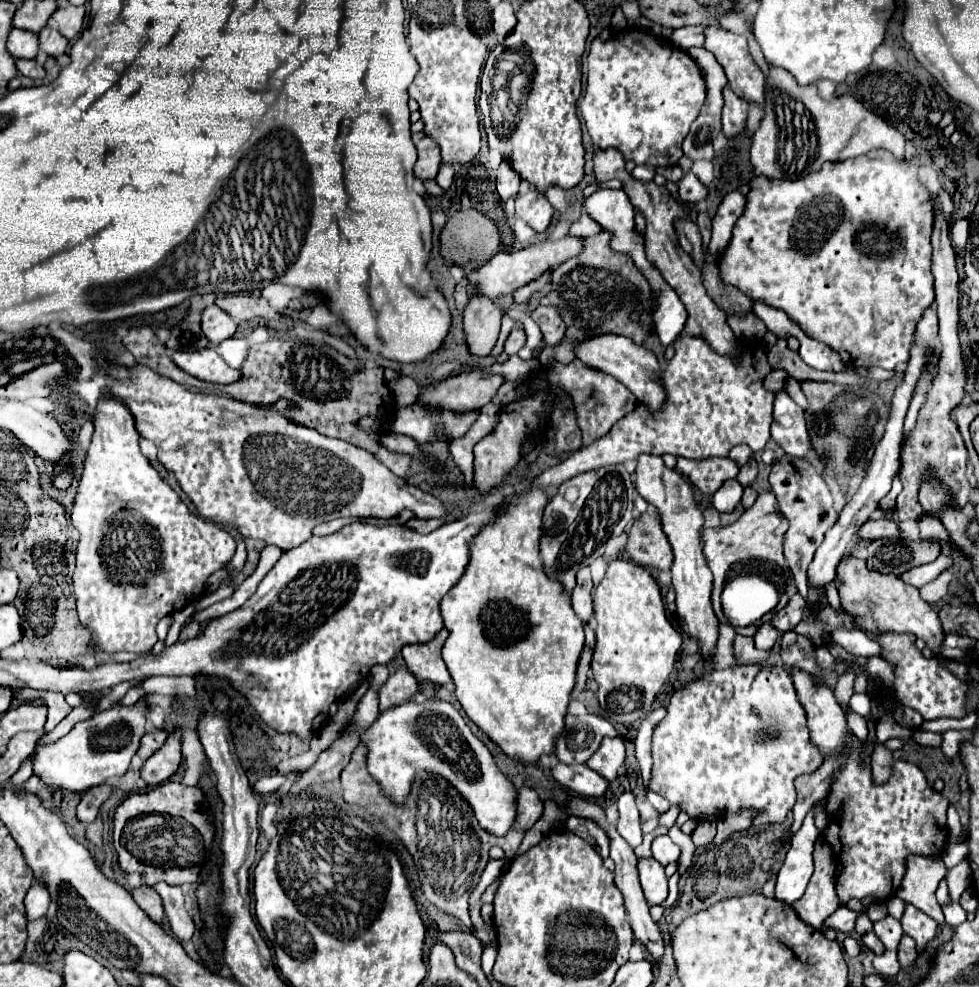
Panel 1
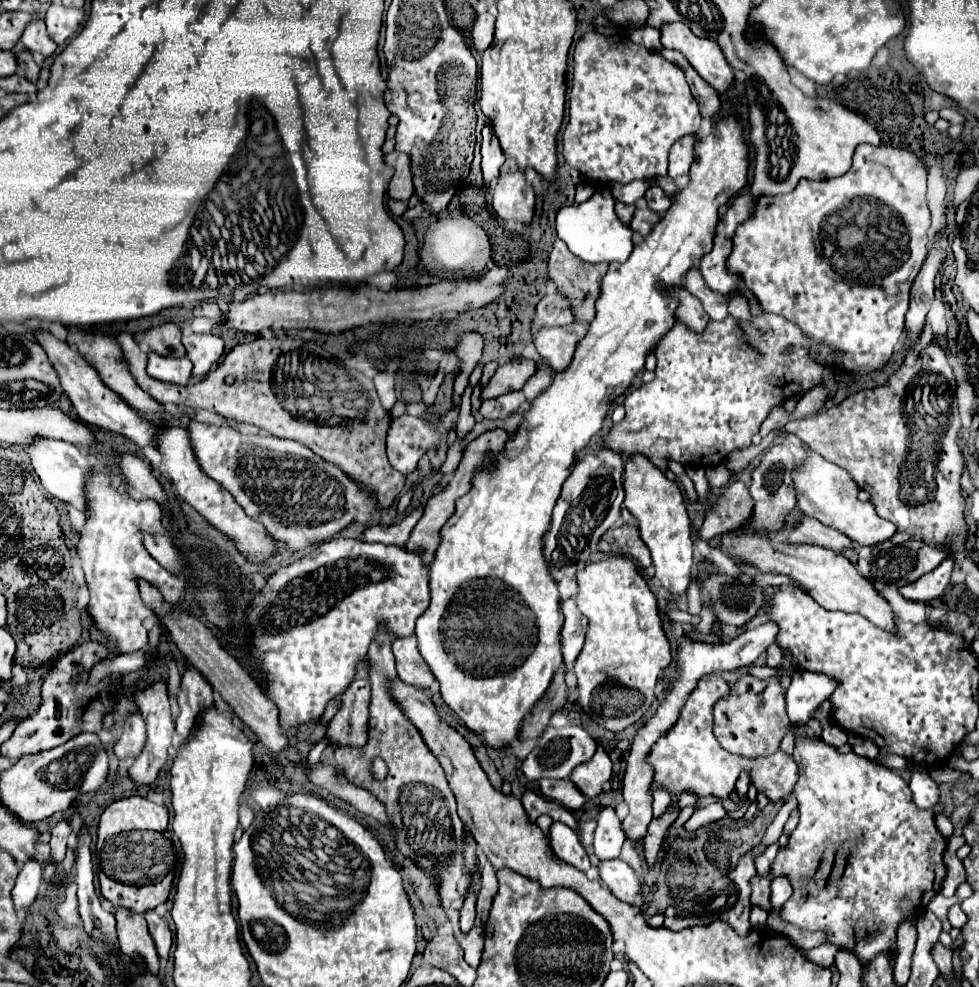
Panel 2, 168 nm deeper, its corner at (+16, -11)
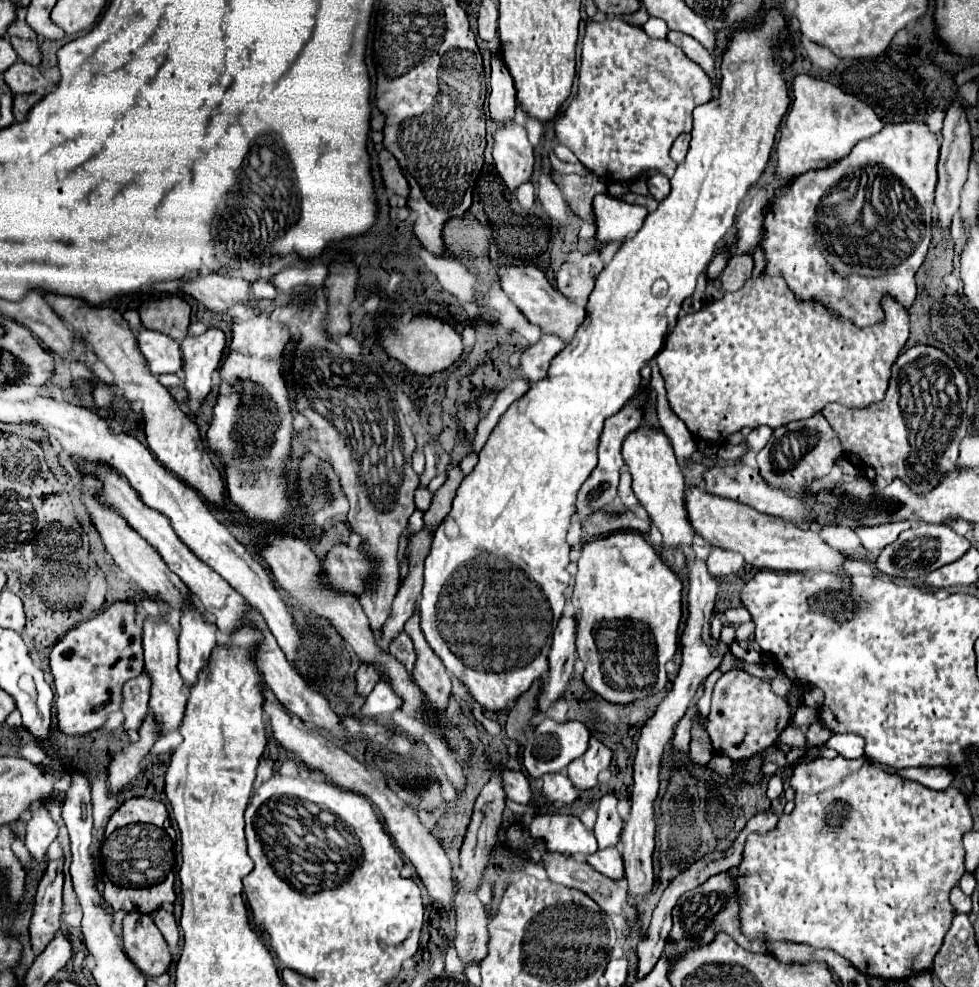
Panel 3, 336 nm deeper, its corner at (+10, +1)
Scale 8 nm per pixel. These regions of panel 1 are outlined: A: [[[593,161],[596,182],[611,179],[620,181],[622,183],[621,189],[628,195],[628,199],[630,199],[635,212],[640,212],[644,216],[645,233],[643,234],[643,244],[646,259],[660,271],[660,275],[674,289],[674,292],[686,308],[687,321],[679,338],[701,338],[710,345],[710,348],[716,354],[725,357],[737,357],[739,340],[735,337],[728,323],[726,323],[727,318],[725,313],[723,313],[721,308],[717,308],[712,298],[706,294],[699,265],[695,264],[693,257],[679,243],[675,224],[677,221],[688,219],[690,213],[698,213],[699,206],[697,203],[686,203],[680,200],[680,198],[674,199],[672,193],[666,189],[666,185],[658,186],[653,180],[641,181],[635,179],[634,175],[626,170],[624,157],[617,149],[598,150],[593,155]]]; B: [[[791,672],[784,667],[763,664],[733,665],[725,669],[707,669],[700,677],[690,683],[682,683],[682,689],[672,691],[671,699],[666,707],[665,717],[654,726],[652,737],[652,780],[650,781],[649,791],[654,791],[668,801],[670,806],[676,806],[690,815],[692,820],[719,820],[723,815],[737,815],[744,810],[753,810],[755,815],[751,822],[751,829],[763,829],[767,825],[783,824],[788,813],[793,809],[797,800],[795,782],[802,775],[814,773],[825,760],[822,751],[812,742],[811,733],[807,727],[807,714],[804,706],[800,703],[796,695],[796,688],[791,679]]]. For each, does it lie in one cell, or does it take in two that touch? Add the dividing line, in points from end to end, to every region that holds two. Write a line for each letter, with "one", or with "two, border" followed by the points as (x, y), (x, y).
A: one
B: one

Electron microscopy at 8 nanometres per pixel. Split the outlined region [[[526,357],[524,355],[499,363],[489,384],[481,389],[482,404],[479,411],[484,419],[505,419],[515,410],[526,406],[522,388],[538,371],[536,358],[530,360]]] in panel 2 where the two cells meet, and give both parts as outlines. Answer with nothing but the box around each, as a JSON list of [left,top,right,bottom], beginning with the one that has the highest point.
[[481,355,538,400],[479,390,526,419]]

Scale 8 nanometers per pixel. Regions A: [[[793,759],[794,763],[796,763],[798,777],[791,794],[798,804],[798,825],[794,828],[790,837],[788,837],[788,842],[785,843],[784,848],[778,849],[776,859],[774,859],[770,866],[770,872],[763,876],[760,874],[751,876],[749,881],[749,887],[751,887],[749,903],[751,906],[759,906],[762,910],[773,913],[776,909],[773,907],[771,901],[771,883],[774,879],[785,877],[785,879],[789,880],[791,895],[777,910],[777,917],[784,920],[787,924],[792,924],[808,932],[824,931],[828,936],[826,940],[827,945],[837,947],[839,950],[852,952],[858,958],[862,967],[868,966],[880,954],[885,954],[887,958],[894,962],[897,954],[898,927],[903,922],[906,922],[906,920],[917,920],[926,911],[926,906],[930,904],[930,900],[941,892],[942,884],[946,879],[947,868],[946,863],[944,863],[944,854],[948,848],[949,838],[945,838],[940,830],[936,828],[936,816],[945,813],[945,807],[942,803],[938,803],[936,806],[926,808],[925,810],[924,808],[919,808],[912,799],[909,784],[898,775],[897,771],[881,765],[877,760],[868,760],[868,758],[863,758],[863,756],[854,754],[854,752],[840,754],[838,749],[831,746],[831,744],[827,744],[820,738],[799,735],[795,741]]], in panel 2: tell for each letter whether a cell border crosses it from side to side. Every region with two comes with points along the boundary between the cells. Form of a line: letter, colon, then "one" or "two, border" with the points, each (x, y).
A: one

